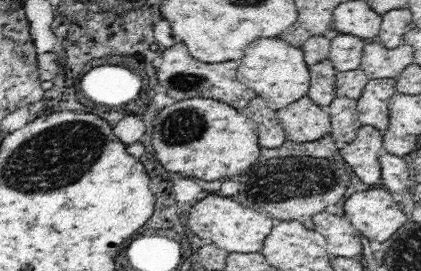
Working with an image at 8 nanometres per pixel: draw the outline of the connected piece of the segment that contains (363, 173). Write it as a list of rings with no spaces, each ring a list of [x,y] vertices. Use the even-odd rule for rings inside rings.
[[[362,125],[358,128],[355,140],[346,143],[340,150],[344,162],[355,174],[365,184],[374,187],[382,177],[379,155],[383,151],[383,137],[384,131],[373,128],[373,125]]]

